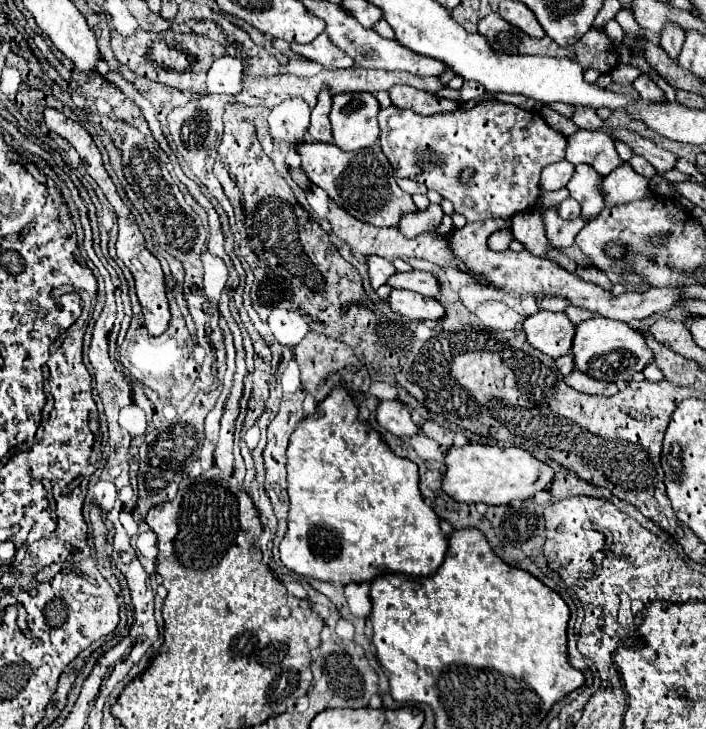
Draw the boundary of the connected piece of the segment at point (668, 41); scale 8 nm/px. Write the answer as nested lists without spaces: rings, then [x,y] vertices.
[[[667,28],[665,34],[661,34],[661,48],[669,54],[671,60],[679,60],[681,48],[685,42],[685,32],[681,32],[679,28]]]

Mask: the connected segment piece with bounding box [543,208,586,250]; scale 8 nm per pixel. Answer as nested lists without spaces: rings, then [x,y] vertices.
[[[557,208],[547,210],[543,214],[543,224],[545,224],[545,236],[551,248],[563,250],[573,246],[573,240],[577,236],[577,232],[585,226],[586,222],[583,218],[577,220],[561,220],[557,216]]]

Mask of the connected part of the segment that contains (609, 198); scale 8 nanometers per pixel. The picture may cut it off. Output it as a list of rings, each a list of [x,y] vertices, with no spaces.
[[[629,164],[614,170],[602,182],[605,191],[604,203],[606,206],[615,206],[631,202],[631,200],[647,200],[651,196],[649,180],[637,174]]]

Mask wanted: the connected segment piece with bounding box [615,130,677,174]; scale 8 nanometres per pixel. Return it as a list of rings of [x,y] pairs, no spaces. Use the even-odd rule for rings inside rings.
[[[621,130],[621,132],[615,132],[615,138],[627,142],[633,152],[637,152],[637,154],[641,154],[645,160],[649,160],[649,164],[651,164],[659,174],[669,172],[669,170],[675,170],[677,158],[675,158],[671,152],[667,152],[667,150],[655,146],[655,144],[649,142],[647,138],[641,138],[639,134],[623,132],[623,130]]]

